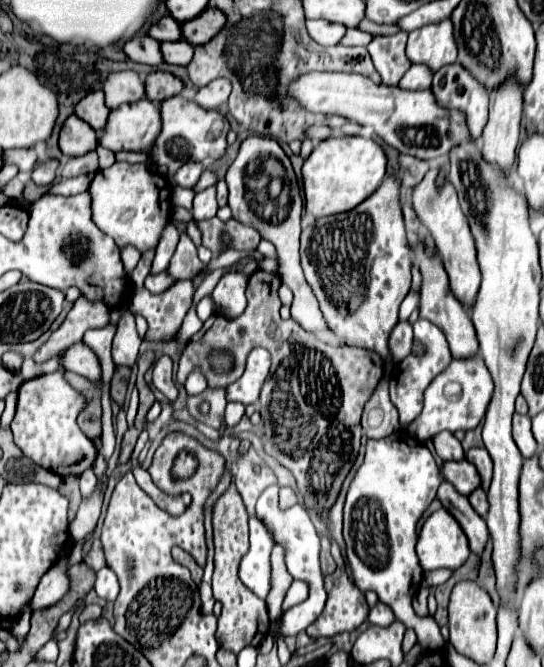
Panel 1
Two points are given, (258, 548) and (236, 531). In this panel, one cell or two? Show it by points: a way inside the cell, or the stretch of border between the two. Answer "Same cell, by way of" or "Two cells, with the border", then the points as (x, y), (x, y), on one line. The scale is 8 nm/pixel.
Two cells, with the border (249, 518), (249, 550), (241, 559), (238, 574), (243, 585), (253, 591), (257, 597), (264, 600)

